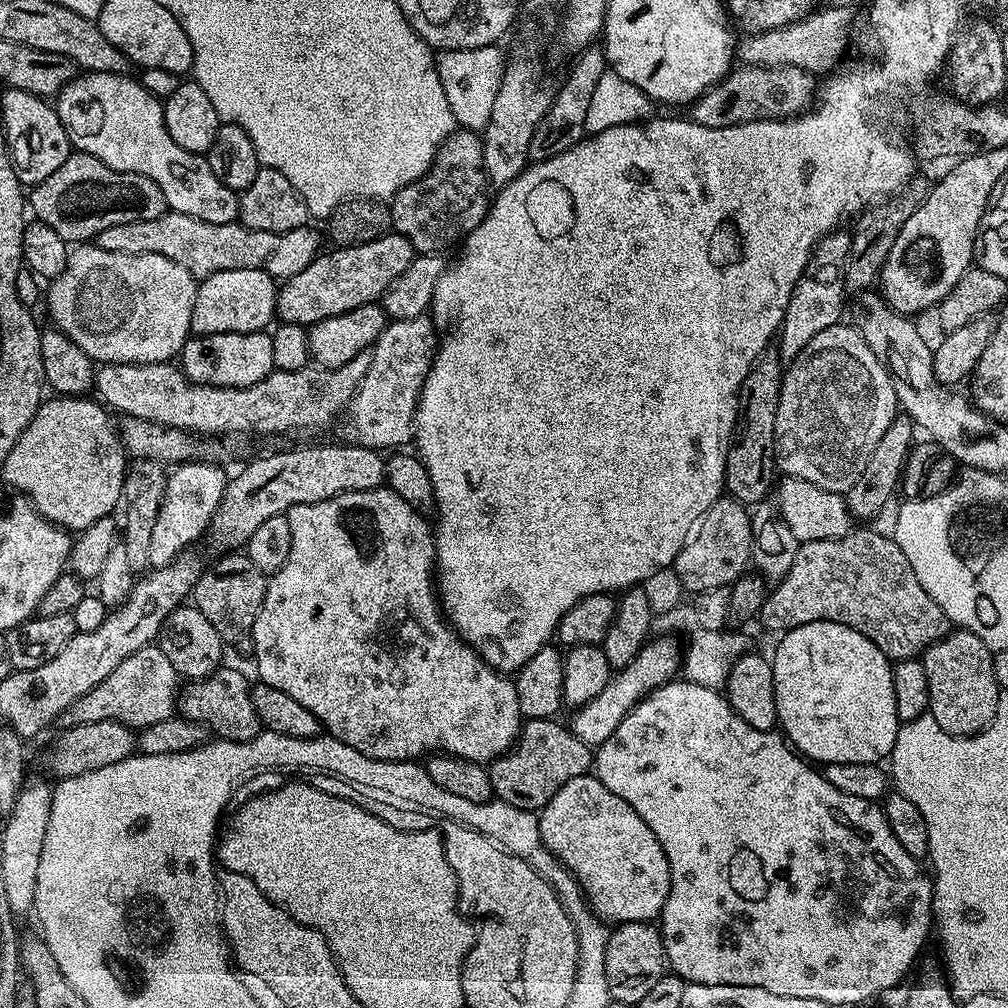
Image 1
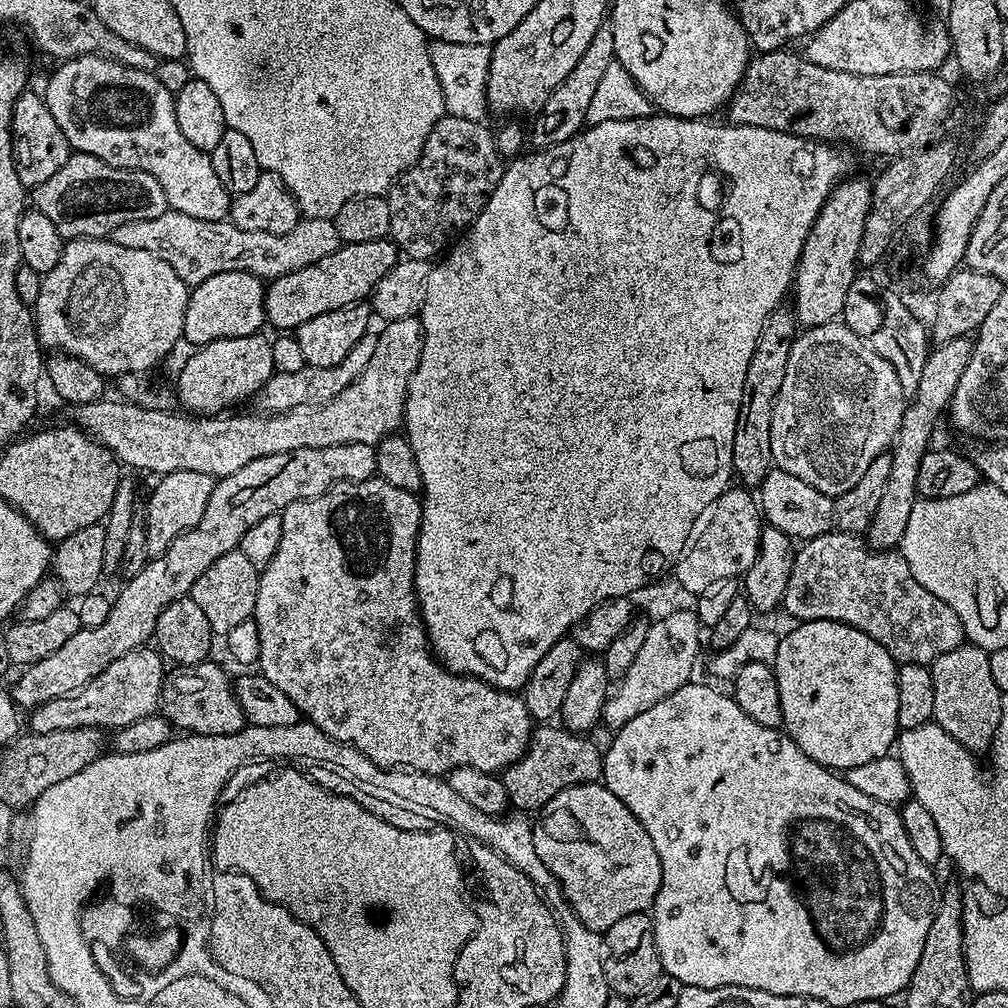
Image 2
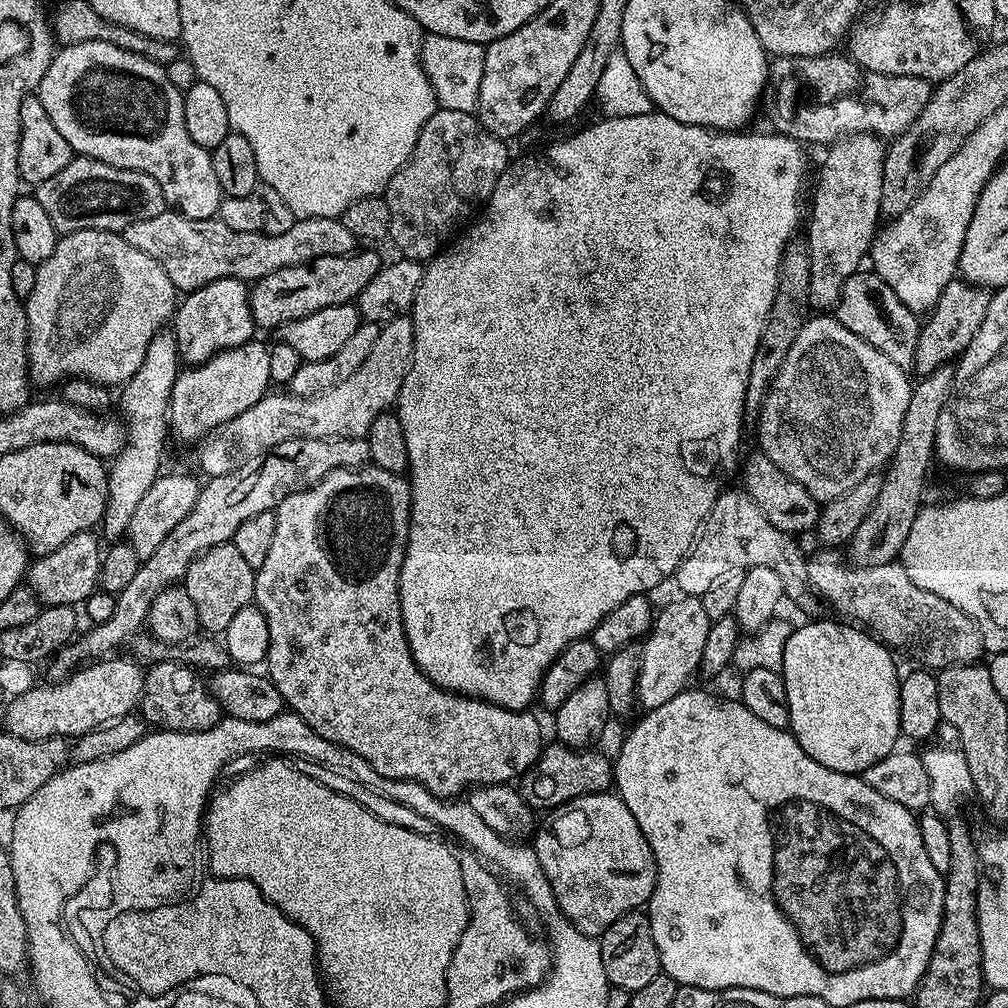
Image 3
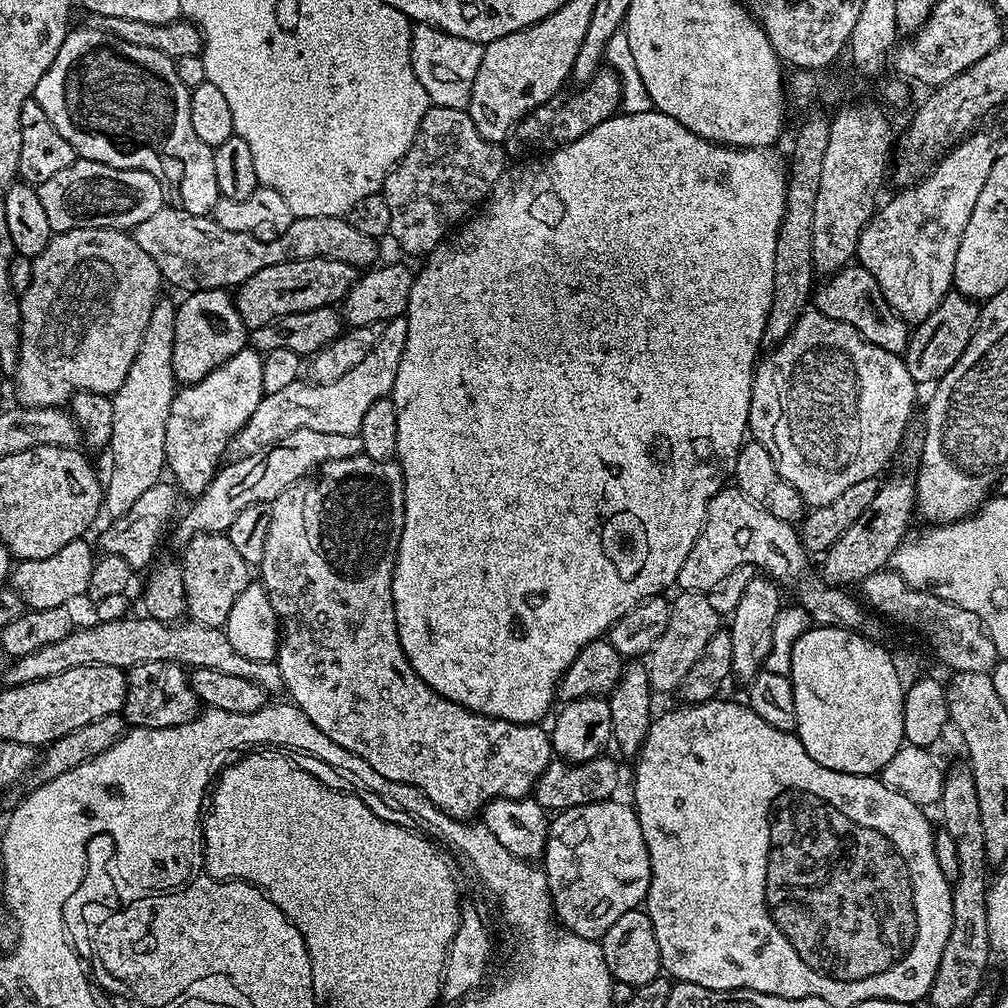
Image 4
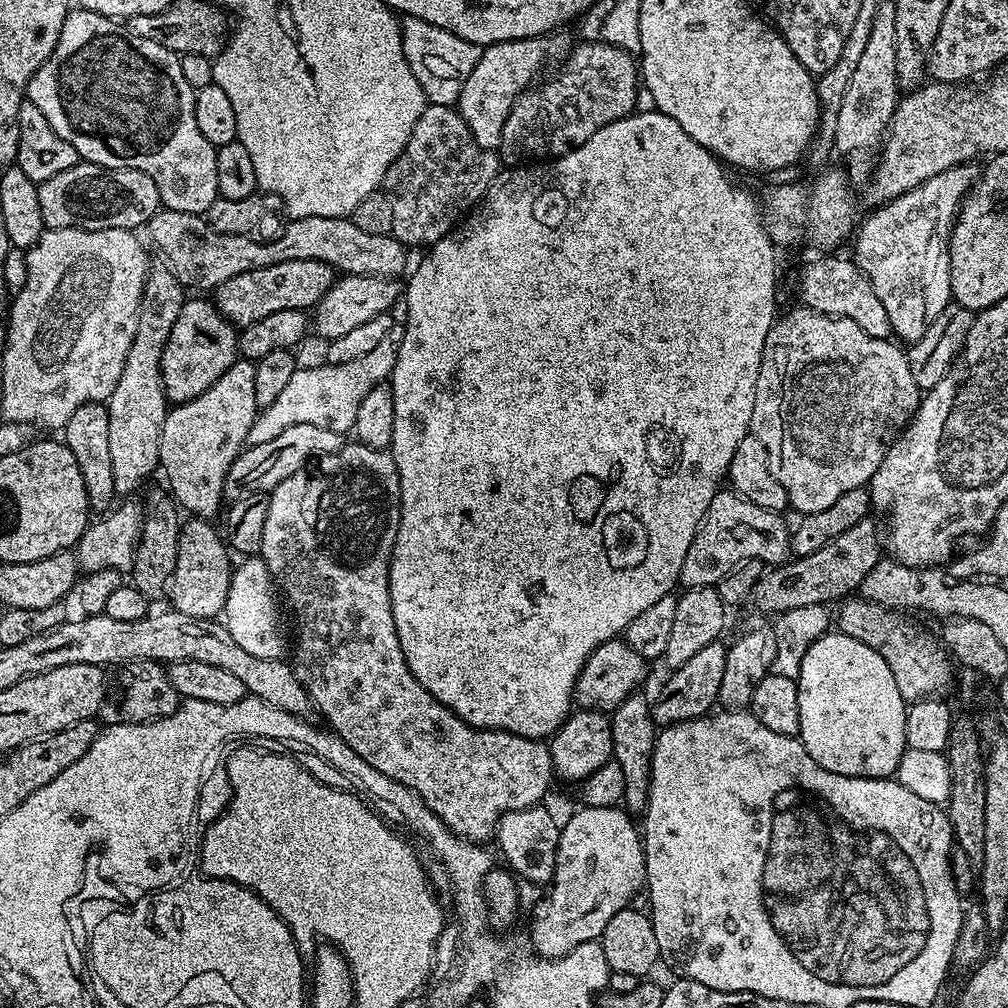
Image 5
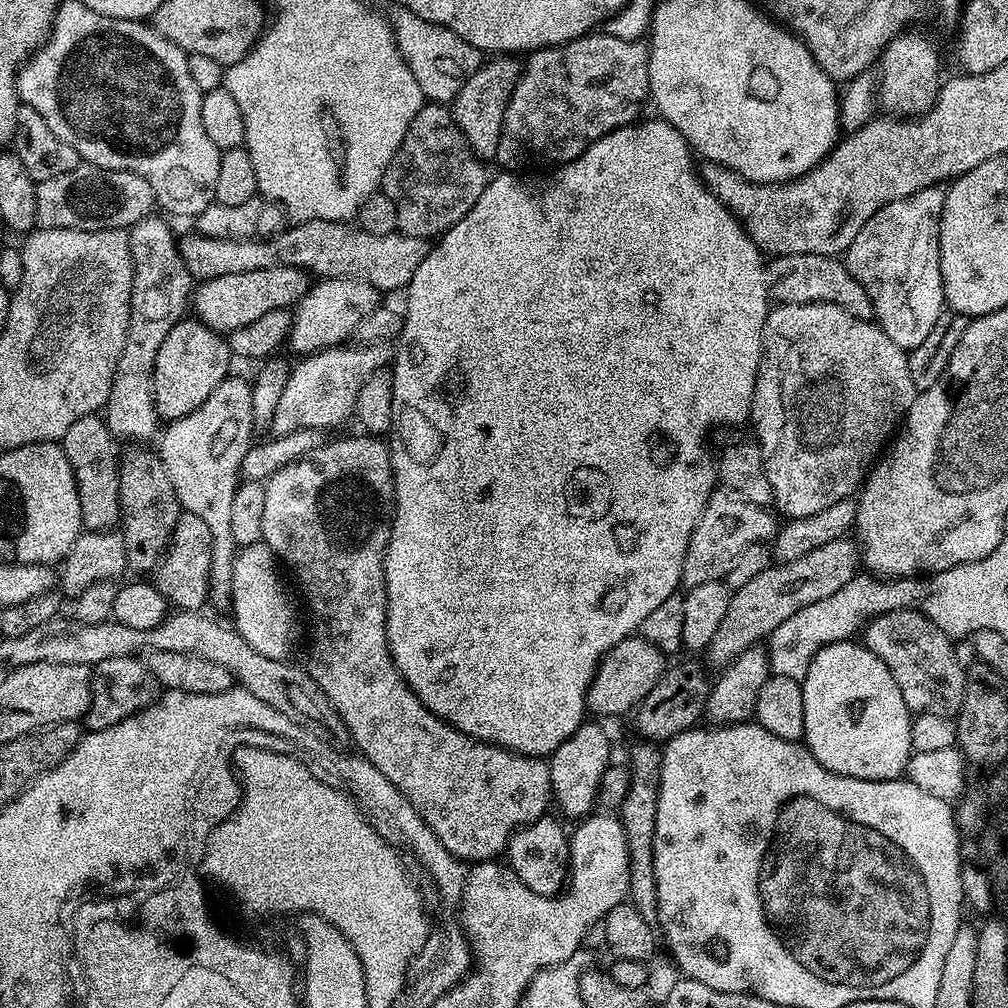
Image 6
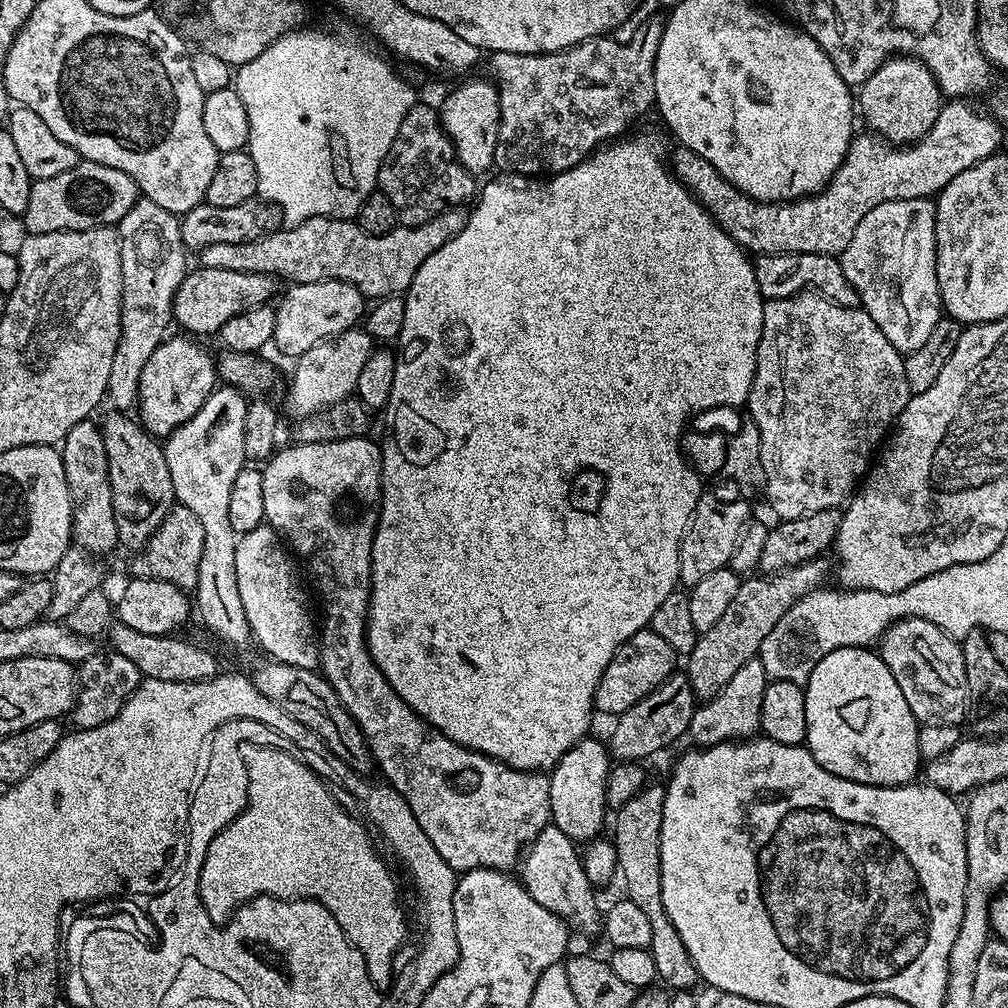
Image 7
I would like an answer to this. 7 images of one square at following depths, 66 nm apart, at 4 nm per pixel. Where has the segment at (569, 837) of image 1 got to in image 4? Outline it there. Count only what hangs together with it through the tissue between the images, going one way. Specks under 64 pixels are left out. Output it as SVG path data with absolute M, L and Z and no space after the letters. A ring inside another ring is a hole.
M620 798L565 808L557 816L560 817L551 821L548 846L542 857L542 867L548 873L555 919L567 931L587 940L600 940L622 914L639 909L648 899L652 871L646 838L642 838L642 826L636 817L635 807L628 802L623 804Z

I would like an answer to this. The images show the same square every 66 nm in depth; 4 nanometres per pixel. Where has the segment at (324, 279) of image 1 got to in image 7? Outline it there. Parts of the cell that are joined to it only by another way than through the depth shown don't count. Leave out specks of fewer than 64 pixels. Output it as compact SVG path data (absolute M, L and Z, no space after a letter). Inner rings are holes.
M196 266L185 276L182 286L178 286L178 294L174 296L172 319L177 325L181 324L185 333L196 338L205 338L219 333L230 318L238 314L257 308L259 304L268 304L271 296L277 295L277 277L266 274L254 274L242 270L214 270L203 266Z

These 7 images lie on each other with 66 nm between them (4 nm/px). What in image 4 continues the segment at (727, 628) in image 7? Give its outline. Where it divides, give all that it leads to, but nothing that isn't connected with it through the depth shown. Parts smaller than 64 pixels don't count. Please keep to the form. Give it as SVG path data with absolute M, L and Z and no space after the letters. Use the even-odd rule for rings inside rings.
M908 475L896 476L888 481L885 479L866 514L862 514L862 518L858 518L858 522L854 522L854 526L850 526L850 530L846 530L846 534L842 534L842 538L838 538L838 542L834 542L834 546L823 553L823 583L828 586L856 586L870 574L885 571L891 565L894 550L898 550L898 546L909 535L908 523L912 516L914 520L915 509L916 486L913 477Z

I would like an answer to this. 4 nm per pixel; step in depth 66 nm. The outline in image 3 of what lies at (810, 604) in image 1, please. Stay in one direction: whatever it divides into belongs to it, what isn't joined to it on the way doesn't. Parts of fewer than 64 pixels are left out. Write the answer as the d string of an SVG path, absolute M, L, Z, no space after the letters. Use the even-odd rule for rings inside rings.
M828 546L820 551L824 552L816 552L813 556L811 553L807 557L808 582L811 591L827 607L829 604L834 611L841 612L841 614L836 614L867 629L881 644L888 645L889 649L895 650L897 653L899 653L898 651L905 652L910 659L920 663L917 665L928 670L949 668L951 664L974 664L985 655L984 636L980 632L980 627L969 616L962 614L962 610L958 610L958 606L946 602L946 598L938 598L938 594L930 594L930 590L922 590L922 586L914 586L914 582L910 582L910 574L906 574L903 564L893 562L882 566L858 568L855 564L846 562L843 555L840 557L836 553L839 551L835 547Z

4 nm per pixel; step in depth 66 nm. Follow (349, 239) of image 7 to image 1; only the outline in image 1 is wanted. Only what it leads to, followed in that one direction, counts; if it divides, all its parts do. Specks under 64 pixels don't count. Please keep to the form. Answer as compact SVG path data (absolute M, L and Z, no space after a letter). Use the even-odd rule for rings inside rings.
M165 210L158 218L138 222L121 222L119 226L109 226L94 237L94 242L102 250L114 250L118 254L146 254L147 252L162 254L162 258L170 258L174 262L178 262L178 266L182 266L190 275L197 278L203 278L222 270L258 270L259 268L273 278L287 278L298 274L298 270L306 270L306 266L310 266L310 262L314 262L322 251L320 236L312 229L312 226L285 232L263 232L262 230L250 230L239 222L230 224L202 222L198 218L190 218L190 214L171 210Z

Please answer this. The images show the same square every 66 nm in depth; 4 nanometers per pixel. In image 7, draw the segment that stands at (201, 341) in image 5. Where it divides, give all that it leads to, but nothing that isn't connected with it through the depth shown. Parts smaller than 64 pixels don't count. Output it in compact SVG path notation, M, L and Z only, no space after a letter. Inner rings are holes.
M188 334L173 335L154 350L150 362L146 362L140 379L138 401L139 423L146 431L157 438L166 438L178 426L190 422L198 410L218 387L216 360L203 348L199 339Z

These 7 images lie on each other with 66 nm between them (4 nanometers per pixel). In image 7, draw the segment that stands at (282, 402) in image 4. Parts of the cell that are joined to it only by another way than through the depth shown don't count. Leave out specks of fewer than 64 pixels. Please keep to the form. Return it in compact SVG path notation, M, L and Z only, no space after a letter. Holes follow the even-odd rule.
M360 326L318 342L318 346L310 346L306 354L294 360L296 369L292 372L292 386L288 390L289 410L296 418L303 418L349 399L355 393L358 374L362 374L362 366L366 366L366 358L370 358L373 350L372 336Z

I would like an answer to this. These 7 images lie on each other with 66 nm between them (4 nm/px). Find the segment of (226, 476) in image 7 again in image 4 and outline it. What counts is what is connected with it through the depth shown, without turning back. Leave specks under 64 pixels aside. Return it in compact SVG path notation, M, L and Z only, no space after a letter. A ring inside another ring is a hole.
M245 346L234 358L206 374L202 382L181 387L172 399L170 418L166 418L164 463L170 476L172 472L175 487L188 498L202 495L210 486L230 442L246 426L250 414L258 410L258 402L266 394L262 386L263 361L263 355L255 348Z

